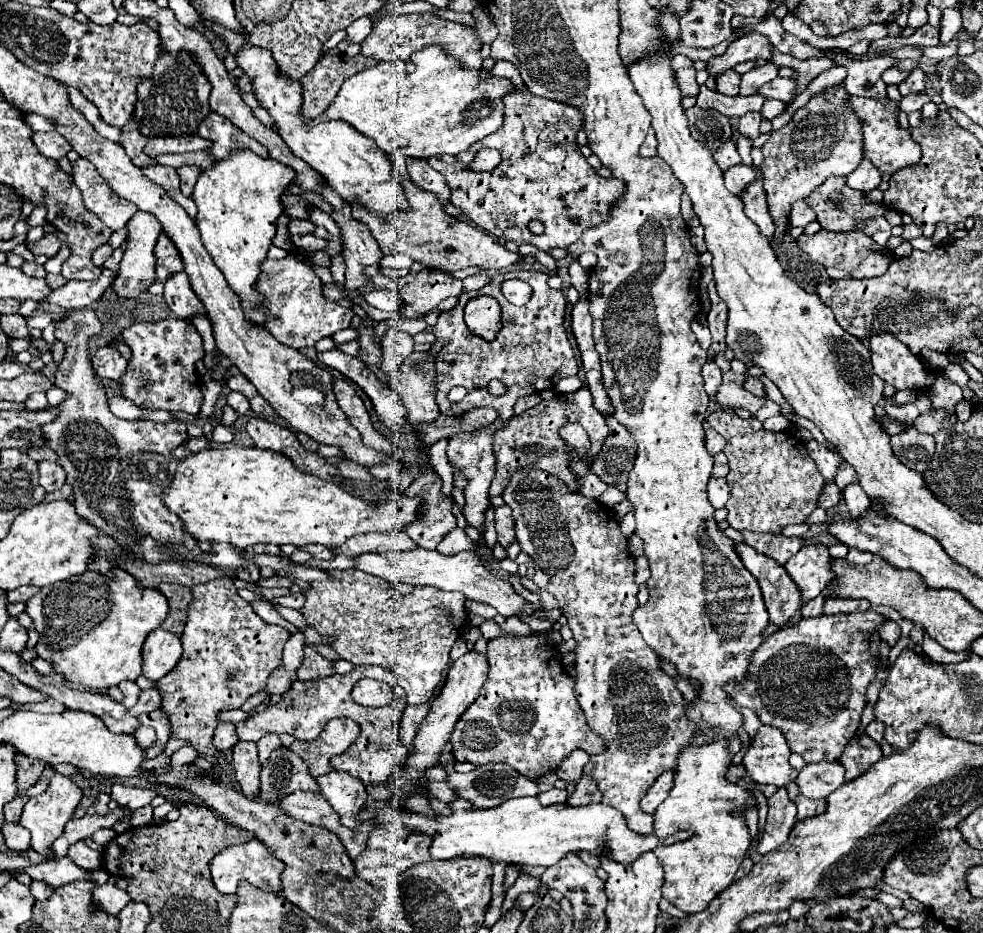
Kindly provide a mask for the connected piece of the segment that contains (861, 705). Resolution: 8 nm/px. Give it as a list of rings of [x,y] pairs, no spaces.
[[[875,611],[849,613],[849,615],[821,615],[815,619],[801,619],[795,625],[785,625],[767,637],[751,655],[747,679],[741,683],[725,685],[727,695],[739,705],[757,713],[761,723],[775,725],[783,731],[791,751],[799,753],[805,763],[837,761],[845,745],[855,737],[865,709],[865,691],[875,679],[879,663],[879,627],[887,621],[885,615]]]

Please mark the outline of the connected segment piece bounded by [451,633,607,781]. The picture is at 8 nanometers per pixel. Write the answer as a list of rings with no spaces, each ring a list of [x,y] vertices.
[[[507,635],[489,641],[491,647],[491,671],[481,687],[479,699],[461,715],[451,735],[451,747],[457,761],[469,761],[475,767],[487,763],[507,763],[517,773],[537,781],[541,775],[559,769],[559,765],[575,749],[583,749],[589,755],[599,755],[607,749],[605,741],[587,725],[573,695],[573,677],[569,677],[561,665],[561,653],[543,639]]]

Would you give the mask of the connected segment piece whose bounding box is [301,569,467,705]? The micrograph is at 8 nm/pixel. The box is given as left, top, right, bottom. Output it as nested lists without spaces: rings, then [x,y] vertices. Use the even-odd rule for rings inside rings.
[[[327,569],[331,579],[309,583],[311,589],[301,589],[305,595],[305,605],[301,613],[307,623],[315,627],[321,635],[329,635],[335,639],[331,645],[337,655],[355,665],[381,665],[395,673],[399,687],[407,695],[409,705],[427,703],[439,683],[445,679],[445,673],[451,665],[449,651],[453,643],[459,639],[463,623],[467,619],[465,613],[465,595],[447,593],[435,587],[415,587],[409,595],[401,595],[391,587],[391,583],[383,583],[383,579],[375,579],[371,575],[363,575],[363,571],[355,569]]]

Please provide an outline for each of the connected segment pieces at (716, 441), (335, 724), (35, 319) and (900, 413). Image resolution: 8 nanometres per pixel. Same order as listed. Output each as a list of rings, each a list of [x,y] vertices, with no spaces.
[[[705,425],[705,435],[707,435],[707,451],[709,451],[711,455],[723,451],[723,447],[725,447],[725,439],[723,439],[715,429],[711,429],[709,425]]]
[[[331,719],[319,733],[319,739],[295,741],[291,745],[291,751],[295,751],[307,763],[311,777],[319,777],[333,771],[329,759],[343,753],[349,743],[353,743],[355,735],[359,735],[355,723],[349,719]]]
[[[41,313],[41,315],[31,315],[27,317],[27,329],[45,329],[51,323],[51,315]]]
[[[909,403],[904,407],[895,407],[891,404],[886,404],[884,408],[891,417],[909,423],[909,425],[912,425],[913,421],[920,414],[914,403]]]

